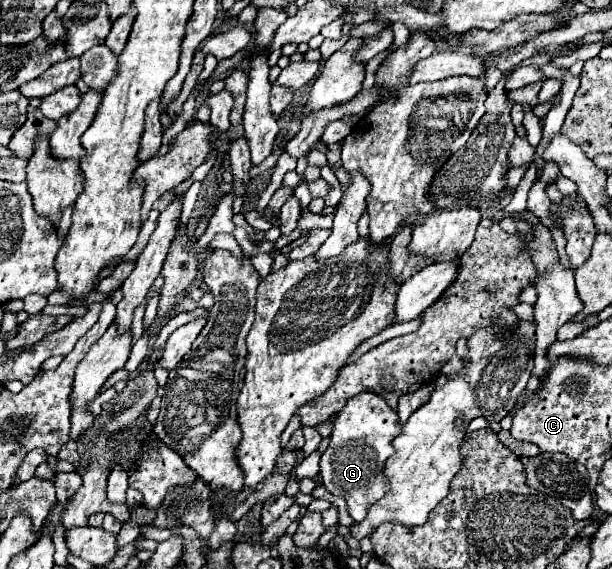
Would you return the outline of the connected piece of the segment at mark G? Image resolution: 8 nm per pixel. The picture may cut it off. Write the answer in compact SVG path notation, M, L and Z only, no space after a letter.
M376 393L354 395L348 399L334 421L330 445L320 459L320 475L324 479L324 487L332 495L346 499L348 513L354 521L364 521L368 507L372 507L372 503L380 501L380 497L388 493L384 465L394 451L392 439L396 439L396 435L400 435L398 415Z

